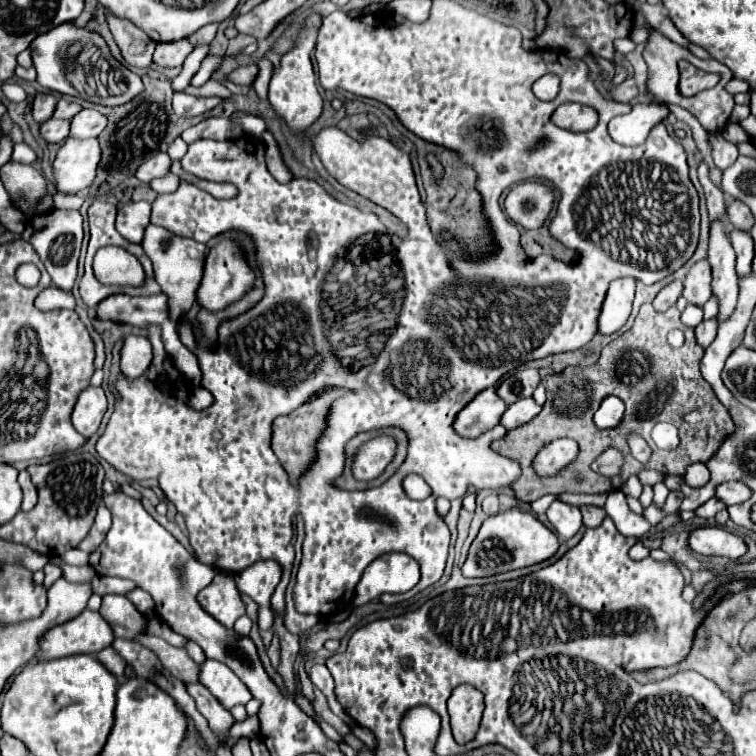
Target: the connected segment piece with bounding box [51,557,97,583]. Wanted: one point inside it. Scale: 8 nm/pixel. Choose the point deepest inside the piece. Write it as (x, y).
(74, 574)

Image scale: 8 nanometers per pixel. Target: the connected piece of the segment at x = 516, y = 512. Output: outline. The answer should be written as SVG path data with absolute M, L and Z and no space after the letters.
M513 507L503 513L491 515L483 521L475 541L471 543L467 561L461 571L465 577L489 577L511 569L521 569L541 563L553 557L557 549L559 549L559 539L551 529L547 529L535 515Z

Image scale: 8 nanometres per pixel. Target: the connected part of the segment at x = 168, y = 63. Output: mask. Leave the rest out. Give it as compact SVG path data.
M187 39L173 41L173 43L157 43L157 49L153 53L153 63L161 67L181 67L185 57L193 51Z

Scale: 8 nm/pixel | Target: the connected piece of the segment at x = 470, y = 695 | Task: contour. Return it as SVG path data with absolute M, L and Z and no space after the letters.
M459 685L453 689L447 705L454 739L459 744L471 741L480 726L483 693L471 685Z

